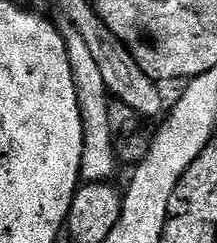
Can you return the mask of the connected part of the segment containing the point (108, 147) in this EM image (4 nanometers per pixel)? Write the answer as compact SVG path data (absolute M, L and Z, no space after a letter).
M61 18L58 26L60 35L66 45L66 53L70 61L70 73L74 77L74 89L78 97L78 109L82 117L82 165L80 166L80 178L85 184L109 182L108 178L116 171L118 164L118 148L110 137L110 94L105 81L102 81L101 70L98 69L87 47L85 38L78 33L78 29L71 20Z

